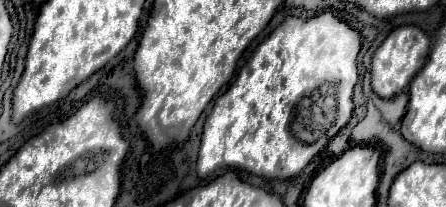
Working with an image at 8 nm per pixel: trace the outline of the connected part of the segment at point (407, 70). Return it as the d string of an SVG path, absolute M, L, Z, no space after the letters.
M419 26L395 28L373 54L373 60L371 60L373 92L381 98L393 98L401 94L409 86L411 78L419 72L419 68L423 68L423 64L427 62L427 56L429 56L429 38Z

